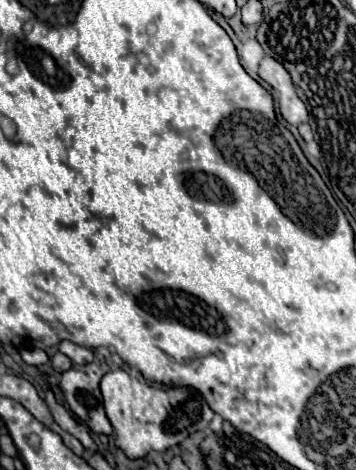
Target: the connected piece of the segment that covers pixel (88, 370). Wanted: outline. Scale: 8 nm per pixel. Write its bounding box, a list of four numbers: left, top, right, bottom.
[60,361,114,435]

